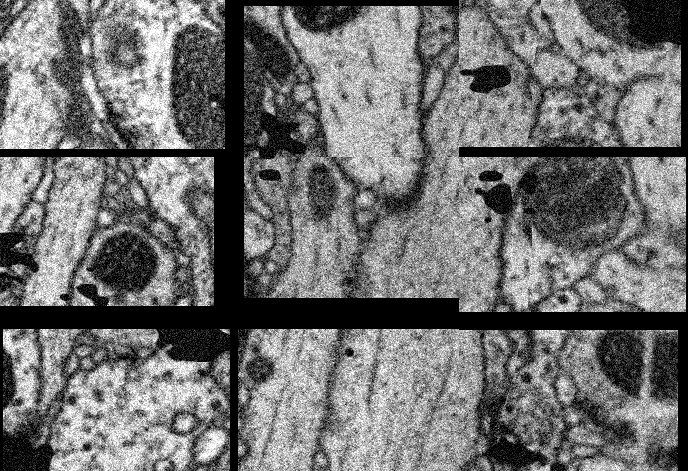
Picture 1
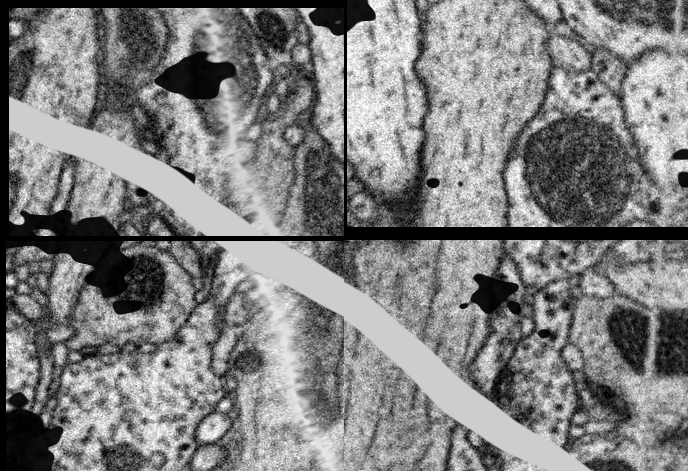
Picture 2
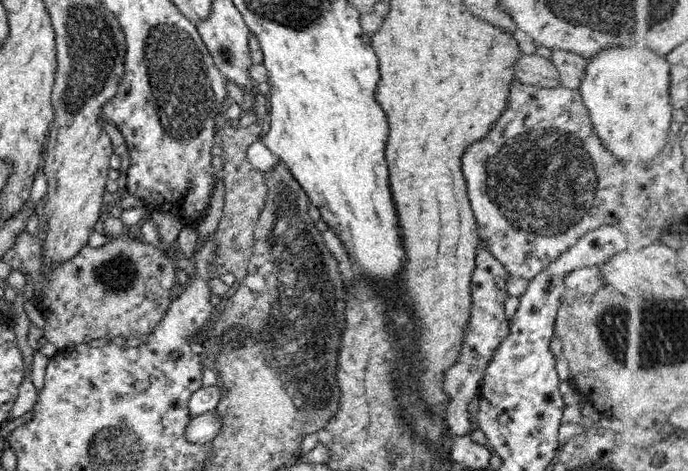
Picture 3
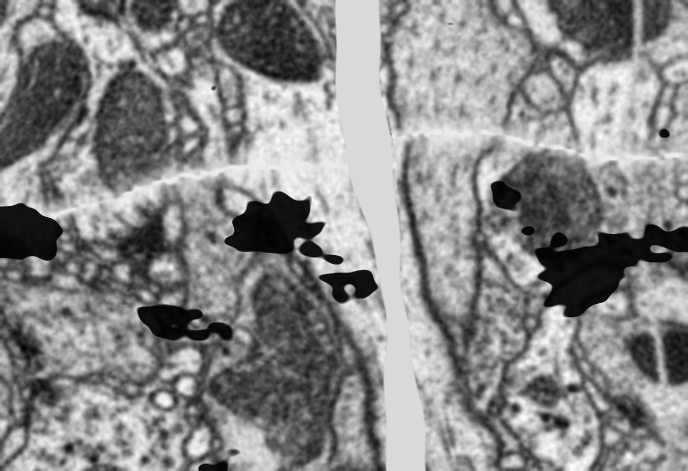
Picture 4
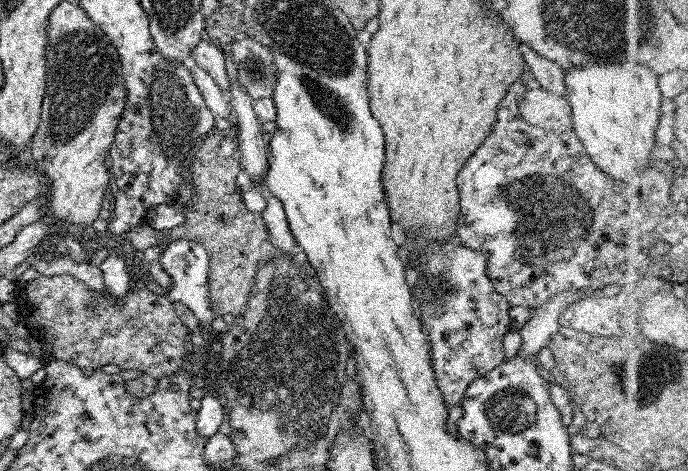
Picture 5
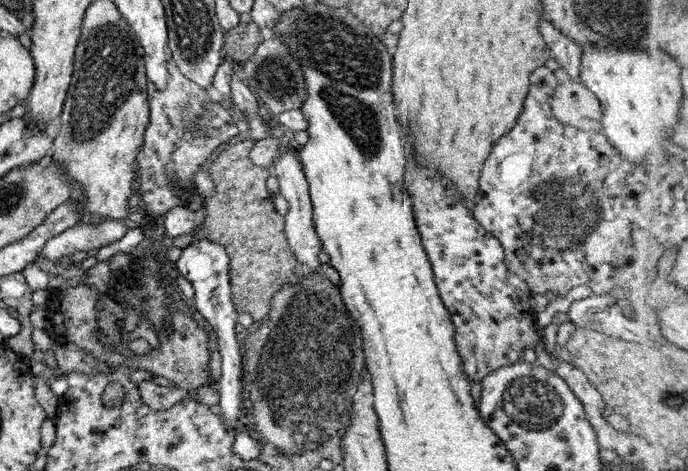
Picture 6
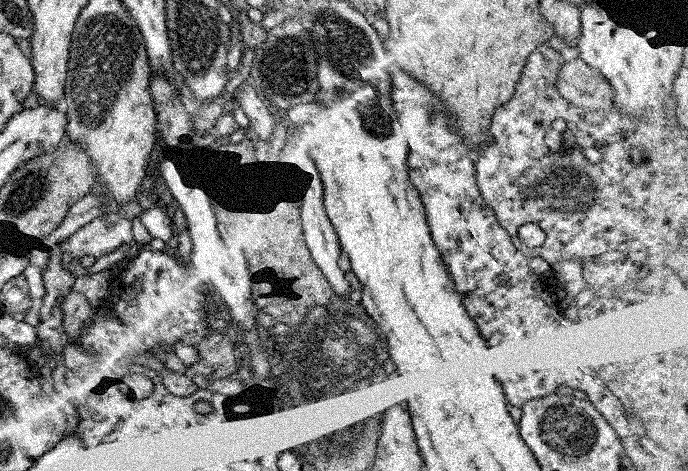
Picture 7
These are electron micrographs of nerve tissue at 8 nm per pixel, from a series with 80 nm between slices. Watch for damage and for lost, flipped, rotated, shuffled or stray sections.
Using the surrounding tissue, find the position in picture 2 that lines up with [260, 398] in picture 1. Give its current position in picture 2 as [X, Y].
[249, 389]

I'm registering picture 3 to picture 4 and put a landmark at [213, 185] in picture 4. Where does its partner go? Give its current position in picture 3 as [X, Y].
[244, 148]

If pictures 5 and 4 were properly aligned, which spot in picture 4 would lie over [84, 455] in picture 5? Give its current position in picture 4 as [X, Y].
[78, 462]

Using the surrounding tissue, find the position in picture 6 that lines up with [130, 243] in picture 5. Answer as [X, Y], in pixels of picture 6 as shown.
[154, 248]

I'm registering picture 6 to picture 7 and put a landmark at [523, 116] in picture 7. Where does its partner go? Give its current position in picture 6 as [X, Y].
[521, 141]

